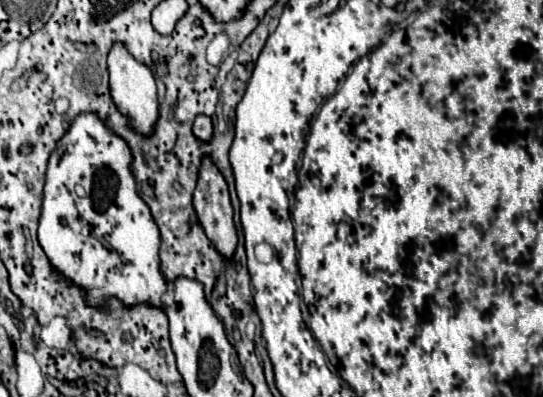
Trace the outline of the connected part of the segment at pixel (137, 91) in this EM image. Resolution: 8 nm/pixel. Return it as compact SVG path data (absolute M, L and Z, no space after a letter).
M122 44L112 46L108 54L108 72L110 72L110 96L118 112L122 112L122 116L130 120L130 128L142 132L142 136L150 136L150 132L154 132L154 124L158 122L158 96L154 72L142 62L134 60Z

